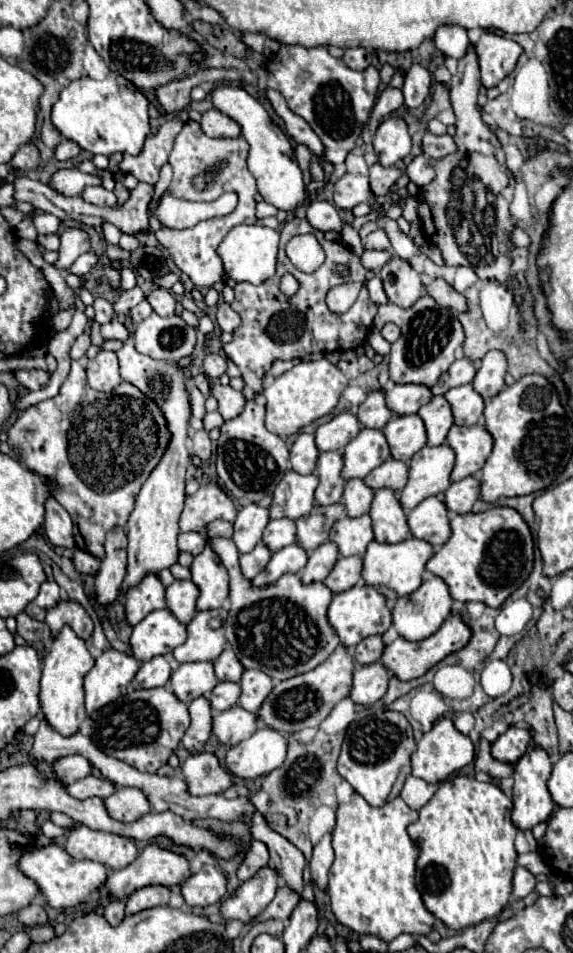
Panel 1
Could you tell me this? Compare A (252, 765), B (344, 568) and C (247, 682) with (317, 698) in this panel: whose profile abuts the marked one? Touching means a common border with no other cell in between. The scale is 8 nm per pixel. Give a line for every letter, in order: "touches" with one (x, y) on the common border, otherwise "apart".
A: touches (272, 728)
B: apart
C: touches (267, 698)

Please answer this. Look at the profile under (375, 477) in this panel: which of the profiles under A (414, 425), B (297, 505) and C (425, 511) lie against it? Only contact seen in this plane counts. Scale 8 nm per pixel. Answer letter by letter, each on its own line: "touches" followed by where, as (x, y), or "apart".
A: touches (399, 459)
B: apart
C: apart

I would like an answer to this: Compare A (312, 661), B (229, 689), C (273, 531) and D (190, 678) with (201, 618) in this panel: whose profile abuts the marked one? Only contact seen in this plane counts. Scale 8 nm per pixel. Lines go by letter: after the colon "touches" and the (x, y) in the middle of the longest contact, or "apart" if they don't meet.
A: touches (224, 625)
B: apart
C: apart
D: touches (196, 661)

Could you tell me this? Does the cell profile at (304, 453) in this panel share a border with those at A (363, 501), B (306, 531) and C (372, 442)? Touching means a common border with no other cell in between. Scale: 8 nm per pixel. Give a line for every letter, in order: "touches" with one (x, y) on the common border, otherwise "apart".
A: apart
B: apart
C: apart

